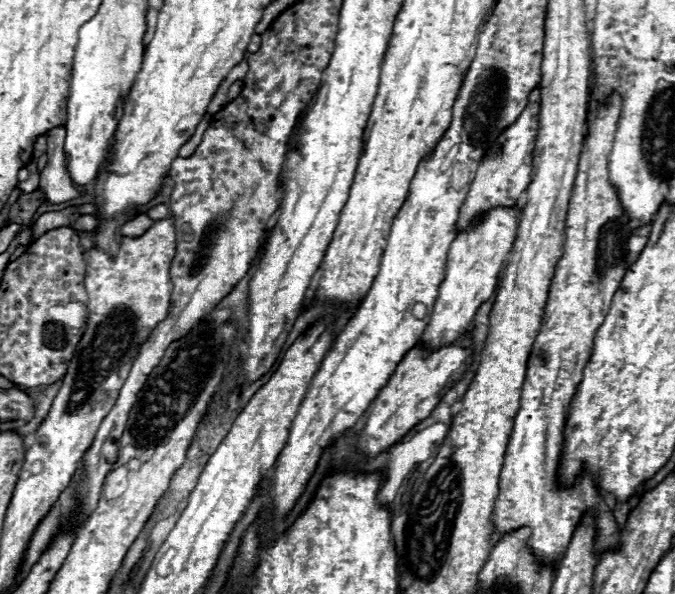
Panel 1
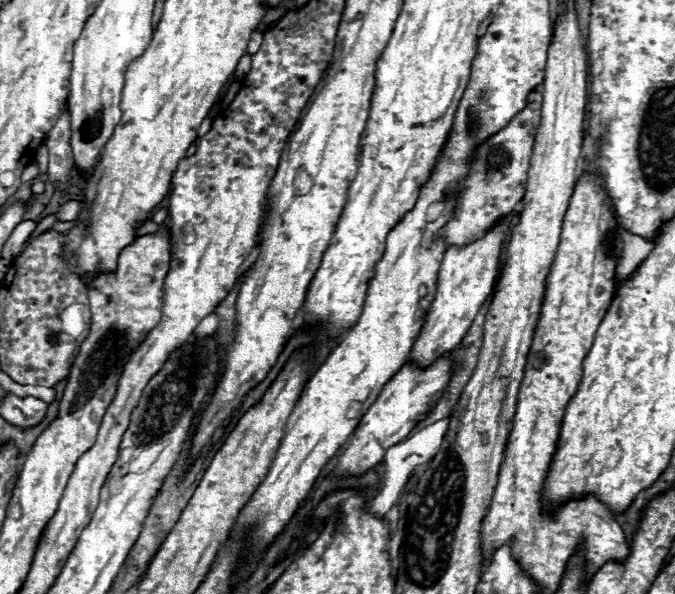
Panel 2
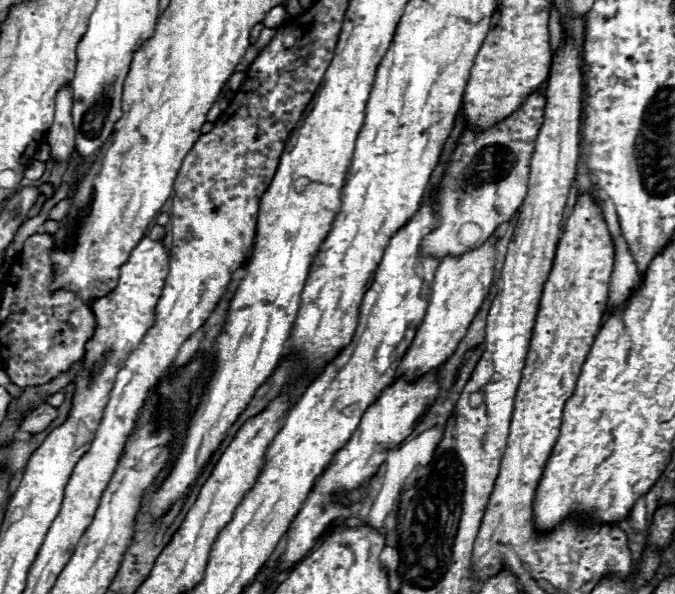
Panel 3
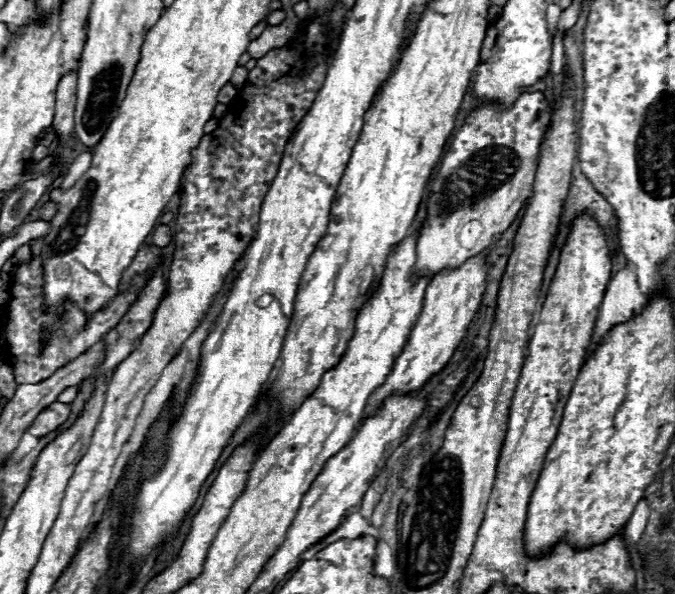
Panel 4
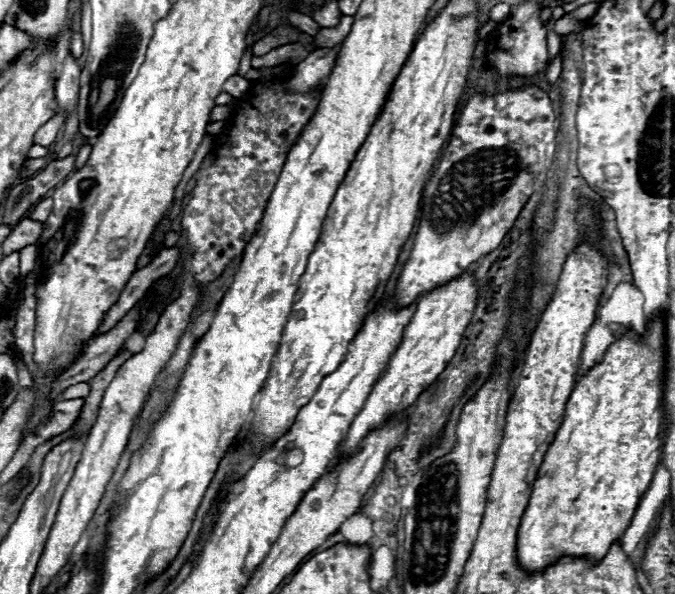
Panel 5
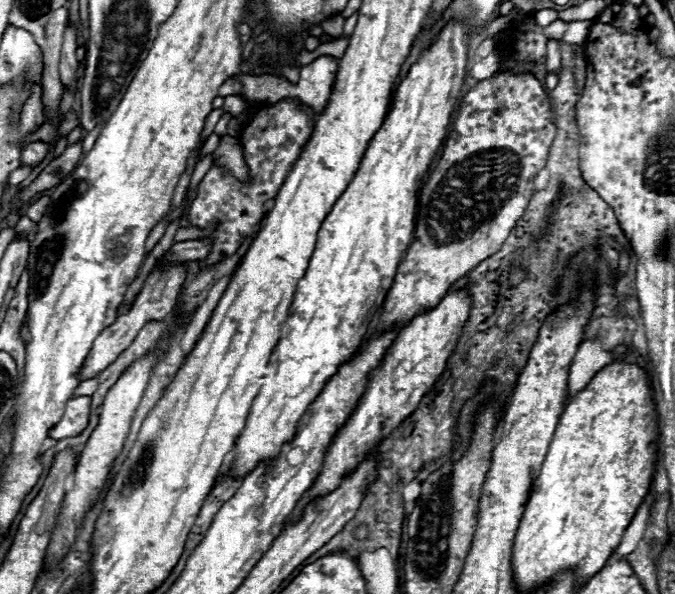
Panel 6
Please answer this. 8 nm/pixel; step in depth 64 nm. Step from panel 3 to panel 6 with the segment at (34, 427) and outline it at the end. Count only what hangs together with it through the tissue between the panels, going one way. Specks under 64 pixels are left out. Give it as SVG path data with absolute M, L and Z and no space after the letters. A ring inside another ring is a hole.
M76 396L66 404L66 412L62 420L48 432L50 438L62 440L62 438L72 438L78 436L90 420L90 396Z

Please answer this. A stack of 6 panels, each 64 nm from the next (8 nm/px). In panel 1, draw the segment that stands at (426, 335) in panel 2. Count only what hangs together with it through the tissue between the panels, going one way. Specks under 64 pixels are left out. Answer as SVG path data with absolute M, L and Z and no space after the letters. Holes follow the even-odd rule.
M494 208L472 230L460 234L452 242L446 258L446 274L440 284L430 322L420 338L420 342L430 350L452 344L466 334L480 304L494 294L502 276L502 266L518 232L518 214L518 208Z

